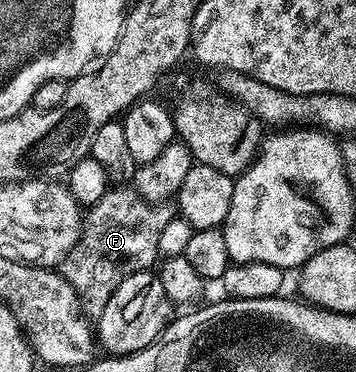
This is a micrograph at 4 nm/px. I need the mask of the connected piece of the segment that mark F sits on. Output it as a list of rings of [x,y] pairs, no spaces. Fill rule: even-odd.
[[[110,187],[106,195],[87,210],[80,241],[58,269],[70,287],[74,287],[89,318],[99,318],[122,279],[151,270],[157,264],[160,257],[158,238],[166,223],[177,213],[172,201],[148,201],[134,187]]]

